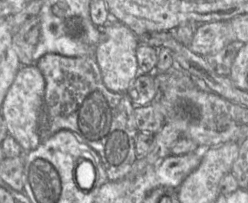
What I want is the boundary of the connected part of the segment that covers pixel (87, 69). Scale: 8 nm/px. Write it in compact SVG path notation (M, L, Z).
M48 53L42 56L36 65L45 79L45 93L39 121L40 143L60 130L69 130L99 155L109 181L125 178L137 159L135 141L139 133L133 115L134 106L129 95L126 92L115 93L106 88L94 54L66 57Z

